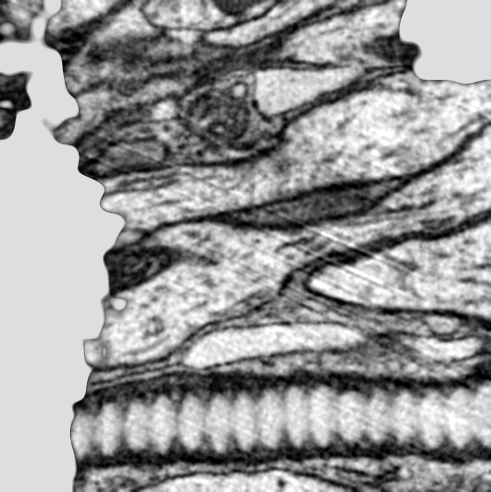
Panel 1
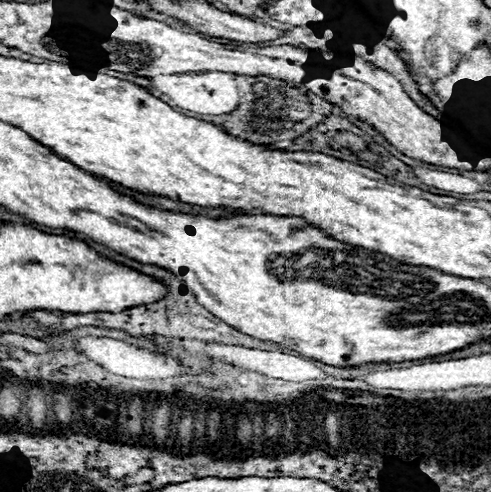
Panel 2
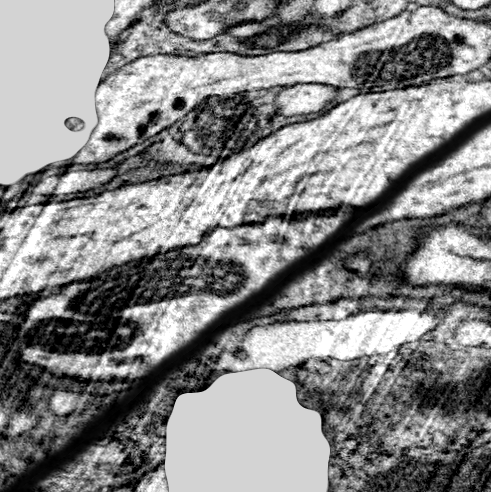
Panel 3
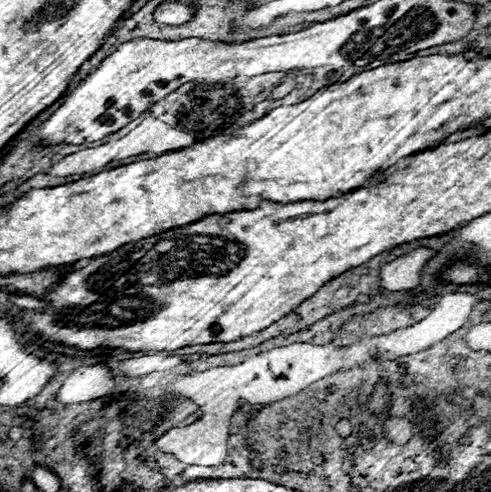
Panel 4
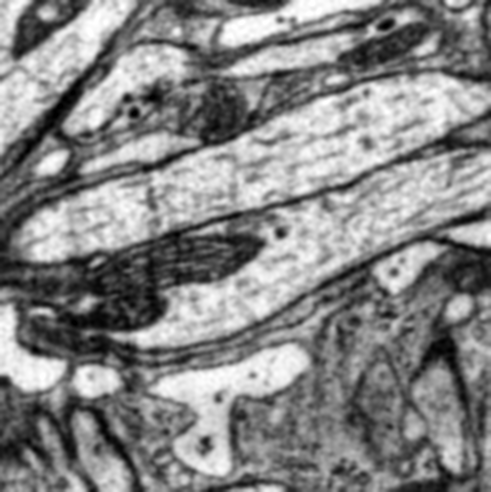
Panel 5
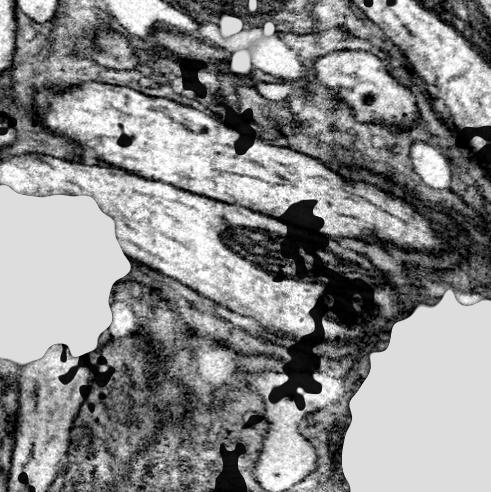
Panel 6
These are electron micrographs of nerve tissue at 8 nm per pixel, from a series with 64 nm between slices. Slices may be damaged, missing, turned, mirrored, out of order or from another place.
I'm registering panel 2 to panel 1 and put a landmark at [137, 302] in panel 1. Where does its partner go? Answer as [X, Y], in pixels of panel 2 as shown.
[353, 310]

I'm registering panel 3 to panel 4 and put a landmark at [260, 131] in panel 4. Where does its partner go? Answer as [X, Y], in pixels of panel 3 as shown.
[272, 143]

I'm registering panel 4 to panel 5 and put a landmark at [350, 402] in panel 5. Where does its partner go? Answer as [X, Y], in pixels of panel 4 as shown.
[344, 408]

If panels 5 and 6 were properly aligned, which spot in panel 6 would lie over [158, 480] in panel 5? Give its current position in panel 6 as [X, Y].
[338, 491]

